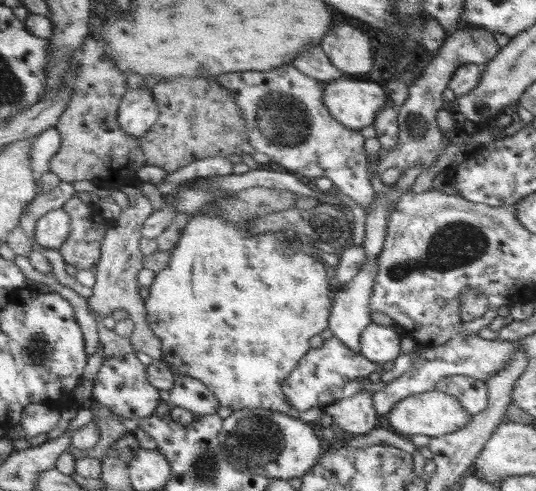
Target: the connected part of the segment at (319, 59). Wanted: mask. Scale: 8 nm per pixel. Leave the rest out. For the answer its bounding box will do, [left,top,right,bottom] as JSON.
[293,47,345,83]

